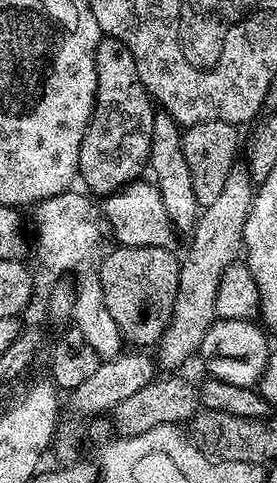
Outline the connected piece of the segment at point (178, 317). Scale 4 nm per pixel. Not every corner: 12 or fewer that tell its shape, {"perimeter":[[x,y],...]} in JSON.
{"perimeter":[[238,162],[196,221],[159,367],[194,358],[222,272],[243,251],[255,195]]}

